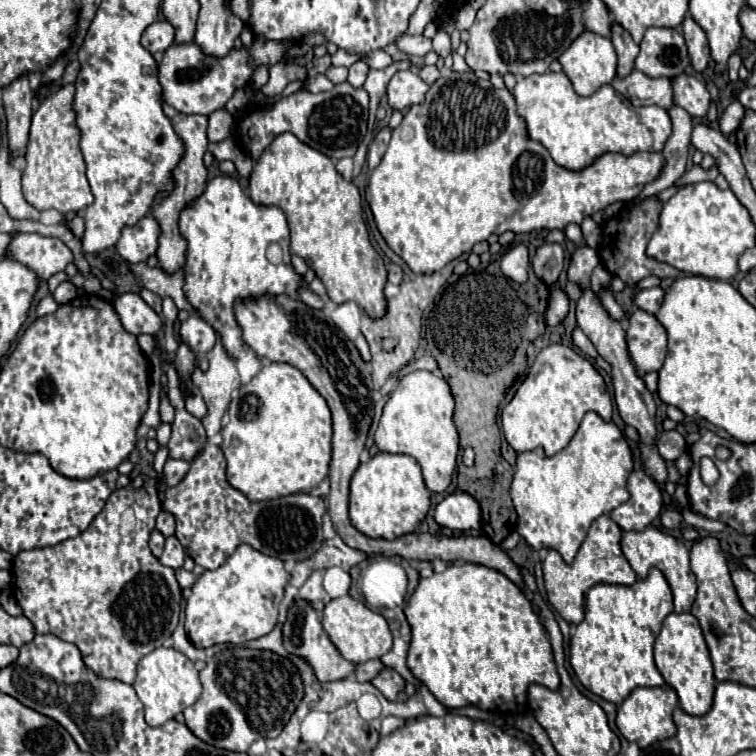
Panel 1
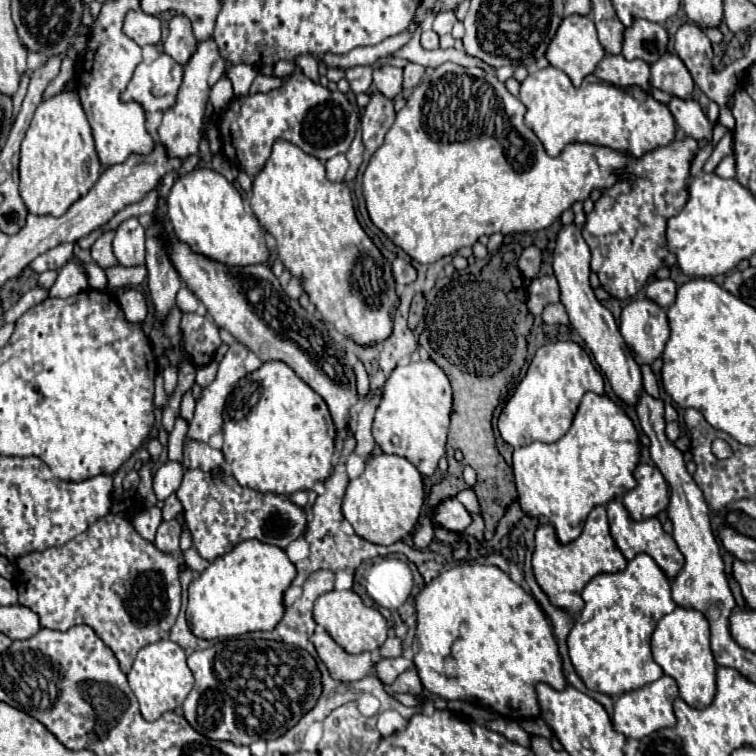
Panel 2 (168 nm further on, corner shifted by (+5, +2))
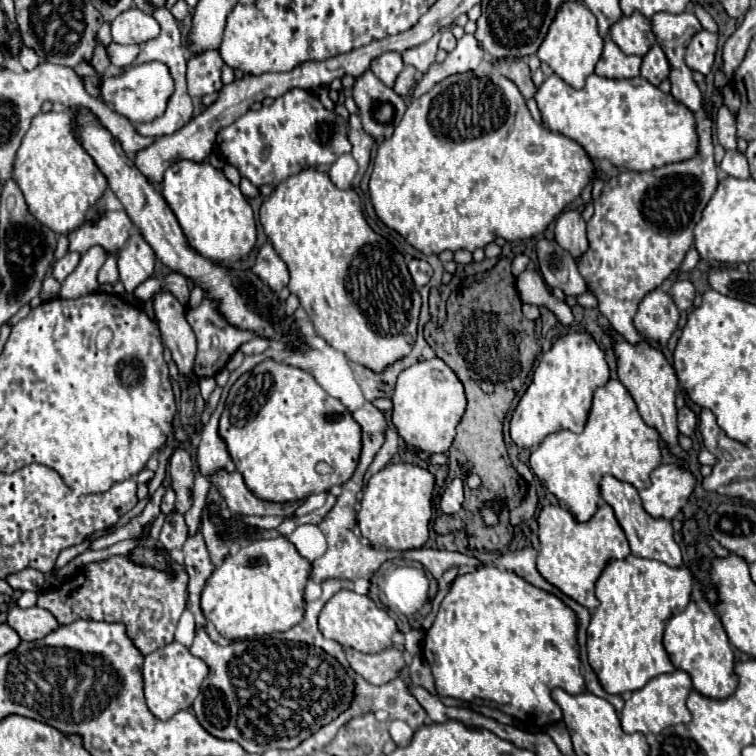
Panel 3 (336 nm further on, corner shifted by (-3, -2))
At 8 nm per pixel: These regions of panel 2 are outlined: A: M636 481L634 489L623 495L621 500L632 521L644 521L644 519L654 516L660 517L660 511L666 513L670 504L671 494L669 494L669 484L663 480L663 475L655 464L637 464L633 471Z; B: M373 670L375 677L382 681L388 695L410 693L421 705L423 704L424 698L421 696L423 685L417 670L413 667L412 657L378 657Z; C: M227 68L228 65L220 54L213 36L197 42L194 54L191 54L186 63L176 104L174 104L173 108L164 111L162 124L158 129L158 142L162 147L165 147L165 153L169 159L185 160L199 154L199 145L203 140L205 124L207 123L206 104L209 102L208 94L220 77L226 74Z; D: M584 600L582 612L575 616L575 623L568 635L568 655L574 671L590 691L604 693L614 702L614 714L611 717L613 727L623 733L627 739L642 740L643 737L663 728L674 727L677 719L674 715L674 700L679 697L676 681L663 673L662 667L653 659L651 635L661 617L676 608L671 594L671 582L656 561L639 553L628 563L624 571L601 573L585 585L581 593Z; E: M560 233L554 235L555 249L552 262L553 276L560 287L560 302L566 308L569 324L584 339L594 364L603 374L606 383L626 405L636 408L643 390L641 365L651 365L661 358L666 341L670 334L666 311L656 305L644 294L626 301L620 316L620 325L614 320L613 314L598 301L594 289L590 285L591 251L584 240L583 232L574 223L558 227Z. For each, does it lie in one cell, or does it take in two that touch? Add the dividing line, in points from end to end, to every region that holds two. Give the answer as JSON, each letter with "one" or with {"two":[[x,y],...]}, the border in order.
{"A":"one","B":{"two":[[412,667],[408,667],[394,680],[383,684]]},"C":"one","D":{"two":[[664,674],[652,682],[623,692],[615,700]]},"E":{"two":[[619,325],[619,332],[629,352],[640,366]]}}

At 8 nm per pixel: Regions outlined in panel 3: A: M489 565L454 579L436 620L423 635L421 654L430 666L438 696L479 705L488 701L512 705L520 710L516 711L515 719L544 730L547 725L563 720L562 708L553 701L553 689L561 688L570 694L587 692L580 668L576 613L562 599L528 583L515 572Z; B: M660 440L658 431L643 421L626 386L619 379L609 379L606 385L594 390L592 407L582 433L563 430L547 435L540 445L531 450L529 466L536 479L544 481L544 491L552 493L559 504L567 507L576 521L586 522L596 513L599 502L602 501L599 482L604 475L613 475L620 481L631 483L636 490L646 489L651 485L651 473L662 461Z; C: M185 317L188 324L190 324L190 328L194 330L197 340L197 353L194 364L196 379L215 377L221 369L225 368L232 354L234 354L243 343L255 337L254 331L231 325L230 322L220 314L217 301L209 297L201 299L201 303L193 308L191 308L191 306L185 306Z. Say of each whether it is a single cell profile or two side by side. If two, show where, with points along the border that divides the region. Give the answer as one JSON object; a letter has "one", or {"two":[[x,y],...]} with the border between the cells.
{"A":"one","B":"one","C":"one"}

